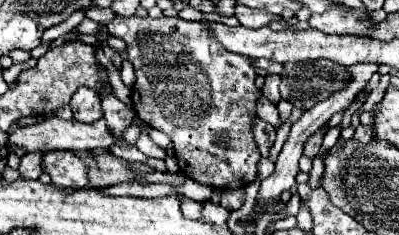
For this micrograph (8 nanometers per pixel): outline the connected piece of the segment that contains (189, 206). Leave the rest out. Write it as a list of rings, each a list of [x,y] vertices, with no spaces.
[[[176,193],[176,197],[180,199],[180,211],[182,211],[182,215],[186,217],[186,219],[200,219],[202,215],[200,215],[200,211],[202,211],[202,203],[206,203],[206,201],[194,201],[194,199],[190,199],[190,197],[186,197],[186,195],[182,195],[182,193]]]

